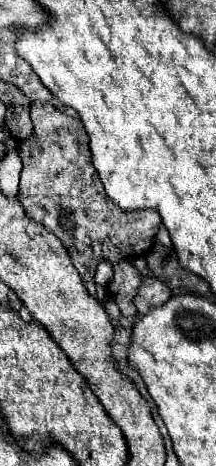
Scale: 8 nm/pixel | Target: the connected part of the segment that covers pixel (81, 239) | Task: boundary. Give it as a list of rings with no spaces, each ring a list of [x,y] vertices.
[[[32,101],[30,117],[34,123],[34,135],[20,143],[20,157],[24,169],[20,175],[20,193],[18,193],[28,217],[34,219],[36,223],[42,223],[52,235],[56,235],[62,241],[62,245],[66,247],[72,259],[72,265],[78,269],[82,279],[92,279],[96,267],[102,261],[116,265],[122,259],[142,257],[154,245],[154,237],[162,223],[160,215],[152,209],[122,211],[118,205],[110,201],[110,197],[106,197],[104,187],[90,159],[88,133],[84,131],[84,125],[78,117],[70,117],[58,111],[56,107],[52,107],[50,103],[42,103],[42,101]]]

